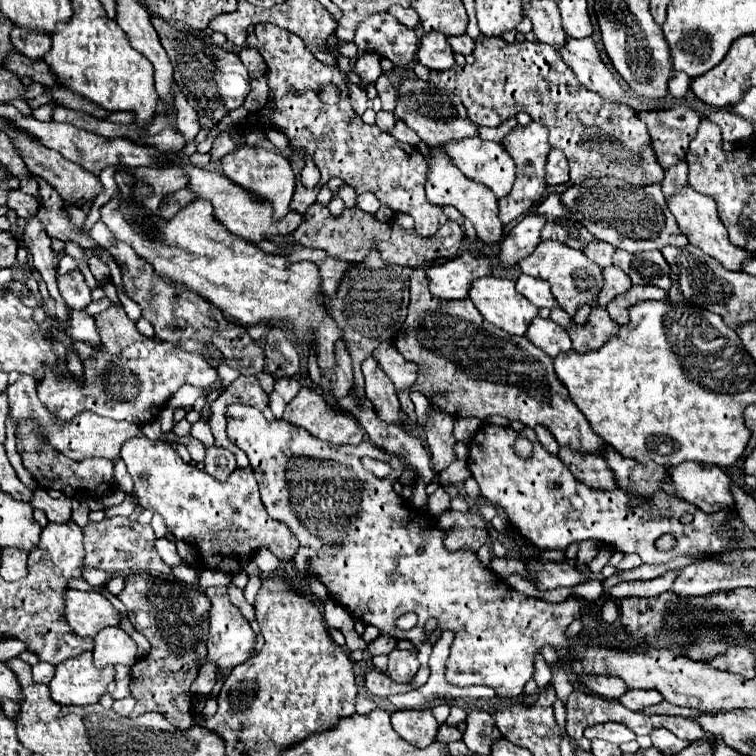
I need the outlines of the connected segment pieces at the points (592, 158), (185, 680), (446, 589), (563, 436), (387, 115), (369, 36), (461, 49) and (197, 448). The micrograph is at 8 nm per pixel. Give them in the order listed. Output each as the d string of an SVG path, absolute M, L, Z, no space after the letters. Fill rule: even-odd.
M480 35L476 39L474 57L476 57L474 65L454 65L446 71L432 71L430 75L434 87L454 91L456 95L462 97L472 123L498 127L502 121L514 117L520 111L526 111L532 117L532 121L538 121L548 127L550 145L566 155L570 163L572 183L580 183L588 177L606 177L606 175L622 179L630 185L652 185L664 179L664 169L654 157L646 125L636 117L636 111L632 107L626 107L624 103L610 103L608 99L602 99L592 91L588 91L586 87L582 87L574 77L574 73L562 63L554 47L544 43L542 49L530 41L508 45L502 37Z
M150 573L130 575L118 599L126 605L130 623L150 641L152 647L148 655L142 657L130 671L130 691L138 701L132 715L142 711L162 711L174 727L190 729L192 697L188 689L198 675L198 661L206 657L210 599L200 589L176 579L154 579Z
M230 405L226 411L226 435L250 459L256 473L262 501L270 517L286 523L300 541L298 555L294 557L296 569L306 575L308 569L328 587L330 597L346 607L354 617L366 625L374 625L384 635L408 639L414 645L436 643L444 629L456 633L450 657L446 663L446 681L456 687L486 685L502 699L518 697L524 685L534 675L534 655L544 645L572 647L566 639L568 625L582 615L582 605L576 597L568 597L562 605L552 605L508 587L496 573L482 567L472 551L444 549L444 533L436 527L434 519L414 507L408 507L394 491L394 481L400 477L404 463L396 455L378 451L374 443L362 441L360 445L330 445L314 439L302 427L286 421L266 421L266 417L246 405ZM362 457L372 457L392 465L392 475L378 479L364 469ZM404 613L416 613L418 625L410 631L396 629L396 619ZM436 619L438 625L432 633L426 631L426 621Z
M414 269L410 275L410 305L406 321L402 323L394 347L410 361L418 365L418 391L428 397L430 405L438 411L446 411L454 419L458 417L476 417L486 419L492 415L504 417L508 421L520 421L528 427L546 425L560 445L570 445L572 449L582 449L600 455L604 439L590 431L588 419L570 403L570 393L562 387L562 381L554 375L554 361L538 347L534 347L526 337L510 335L480 315L470 299L460 301L436 301L428 291L428 279L424 269Z
M378 111L378 113L376 113L376 125L378 125L382 131L390 133L390 131L394 129L394 123L396 123L394 113L390 113L390 111Z
M376 13L362 21L356 29L354 43L358 51L376 51L398 67L414 61L418 51L416 33L398 23L390 13Z
M464 33L460 37L448 37L454 53L462 53L462 55L470 55L474 51L474 41Z
M188 435L188 437L184 437L184 439L180 439L180 443L188 449L188 453L190 453L190 457L192 457L192 461L204 461L204 445L198 441L198 439L194 439L192 435Z

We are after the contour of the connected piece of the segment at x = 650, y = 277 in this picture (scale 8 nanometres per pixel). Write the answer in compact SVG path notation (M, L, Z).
M644 251L644 253L614 253L614 267L626 271L626 275L636 285L656 285L664 291L670 289L670 267L660 251Z

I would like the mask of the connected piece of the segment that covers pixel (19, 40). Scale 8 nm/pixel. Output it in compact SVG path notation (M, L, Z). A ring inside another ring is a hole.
M12 27L10 39L12 39L12 45L18 53L22 53L28 59L34 59L34 61L44 59L44 55L50 51L50 37L46 37L38 31Z

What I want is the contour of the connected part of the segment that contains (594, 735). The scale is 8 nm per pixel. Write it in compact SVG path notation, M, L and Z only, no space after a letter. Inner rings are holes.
M606 722L588 727L584 731L584 737L590 739L590 741L592 739L604 739L604 741L610 741L610 743L616 743L616 745L636 739L636 735L630 729L626 729L622 723L616 722Z

